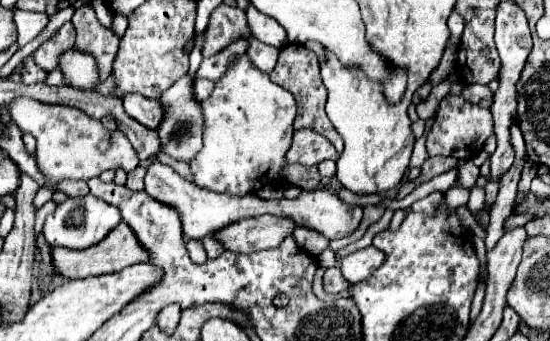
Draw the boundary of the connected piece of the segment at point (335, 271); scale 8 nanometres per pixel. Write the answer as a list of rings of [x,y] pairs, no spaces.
[[[330,267],[330,269],[326,269],[326,273],[324,273],[324,291],[326,291],[326,293],[330,293],[330,295],[340,295],[342,291],[348,289],[348,285],[350,285],[350,283],[344,279],[340,267]]]

